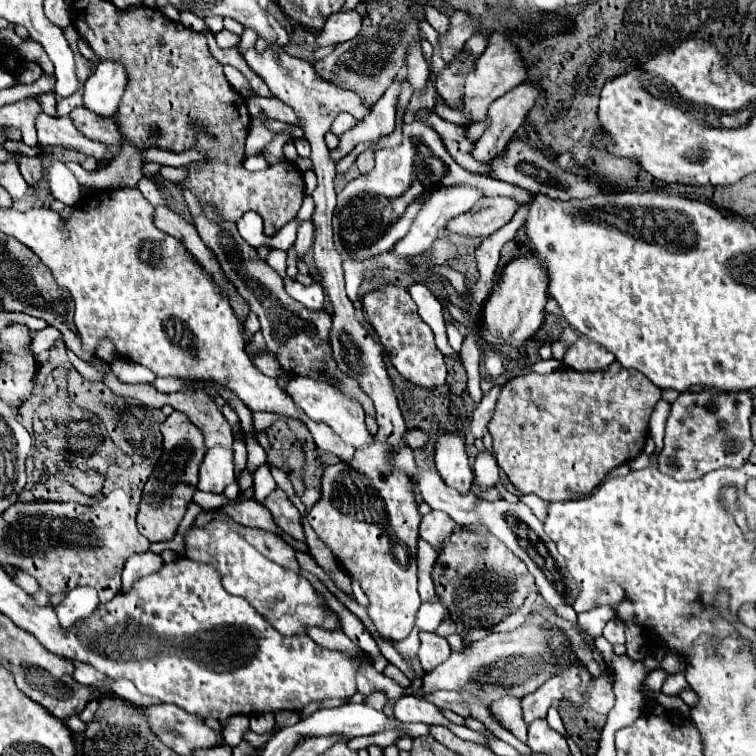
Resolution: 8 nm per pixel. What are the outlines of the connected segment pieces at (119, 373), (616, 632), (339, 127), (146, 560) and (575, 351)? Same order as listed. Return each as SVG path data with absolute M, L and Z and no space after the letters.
M122 358L114 360L110 368L118 379L126 383L152 383L156 379L148 368Z
M614 618L610 620L603 629L603 636L612 644L624 644L625 643L625 624L624 622Z
M346 112L340 113L330 128L330 131L337 136L342 135L347 130L354 127L357 123L357 120L351 115Z
M150 550L130 556L126 560L126 566L124 566L124 572L122 572L122 590L126 592L132 586L134 580L156 572L158 568L162 568L162 564L164 564L164 560L160 558L160 554L154 554Z
M580 336L576 342L572 342L566 348L566 354L562 358L564 366L570 366L570 368L576 368L582 372L584 370L588 370L588 372L604 370L612 362L614 362L614 356L608 352L608 348L588 340L586 336Z

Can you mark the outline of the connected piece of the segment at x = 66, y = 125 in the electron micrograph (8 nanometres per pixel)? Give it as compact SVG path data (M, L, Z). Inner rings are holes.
M38 114L36 118L36 132L38 132L38 144L40 146L64 146L68 150L82 152L86 156L92 156L100 162L110 162L114 156L106 150L104 144L86 138L78 128L72 124L68 116L52 118L48 114Z

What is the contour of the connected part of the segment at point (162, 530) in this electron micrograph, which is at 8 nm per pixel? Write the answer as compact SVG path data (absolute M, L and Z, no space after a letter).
M180 412L170 414L166 422L160 426L160 432L164 436L164 452L142 490L142 500L136 514L136 526L140 534L146 536L150 542L172 540L176 536L176 530L178 530L178 524L182 522L186 506L188 502L192 502L192 496L196 492L198 468L206 454L204 436Z

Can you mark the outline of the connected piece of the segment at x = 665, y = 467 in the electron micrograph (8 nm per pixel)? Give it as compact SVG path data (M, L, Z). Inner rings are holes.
M682 392L668 416L664 448L658 458L660 472L676 480L698 480L724 466L740 468L754 448L750 438L752 412L750 392Z

